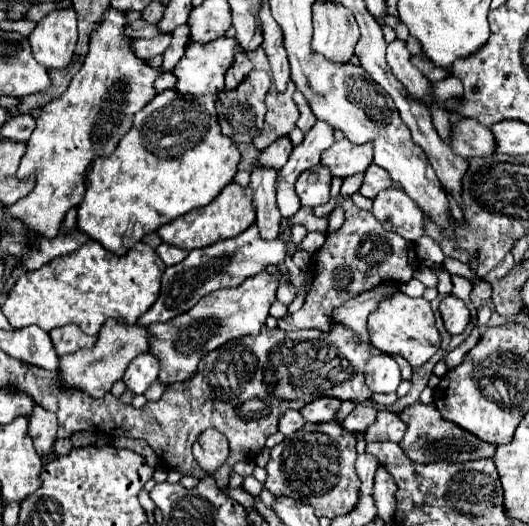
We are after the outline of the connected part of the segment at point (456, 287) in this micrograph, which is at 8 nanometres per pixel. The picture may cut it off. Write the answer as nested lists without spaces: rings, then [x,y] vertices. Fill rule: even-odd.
[[[451,275],[452,283],[453,283],[453,290],[452,294],[462,299],[470,310],[471,313],[471,321],[477,319],[477,315],[474,310],[474,306],[469,298],[469,295],[472,290],[472,284],[466,278],[463,278],[459,275]],[[460,278],[460,281],[458,280]]]

